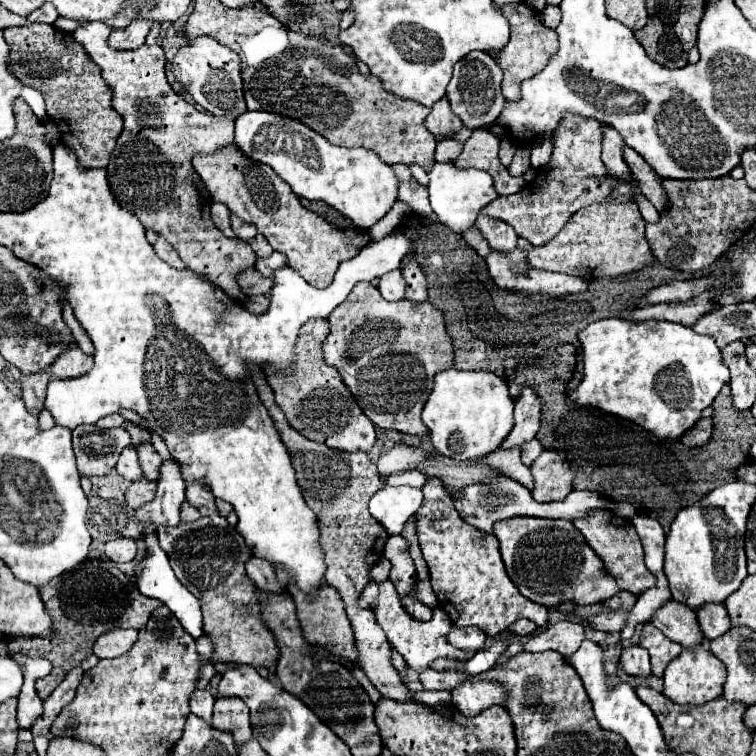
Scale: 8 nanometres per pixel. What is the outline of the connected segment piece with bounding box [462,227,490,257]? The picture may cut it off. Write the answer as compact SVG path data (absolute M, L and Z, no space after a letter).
M472 227L472 229L468 229L466 233L462 233L462 237L470 243L470 247L474 247L482 257L490 251L490 245L486 243L486 239L482 237L482 233L478 231L478 227Z

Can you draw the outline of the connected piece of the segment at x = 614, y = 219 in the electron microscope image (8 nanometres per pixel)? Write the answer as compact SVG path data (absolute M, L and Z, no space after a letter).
M602 201L578 209L562 227L562 231L546 245L530 247L524 239L520 239L518 247L526 247L532 267L576 275L586 281L626 275L630 271L640 271L646 267L646 263L656 261L646 243L644 225L646 221L634 201Z

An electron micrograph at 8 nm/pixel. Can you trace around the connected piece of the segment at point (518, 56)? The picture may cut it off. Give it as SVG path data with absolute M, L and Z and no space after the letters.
M526 1L502 5L500 11L510 21L510 41L506 43L506 47L502 47L502 51L490 51L490 55L498 61L498 65L504 71L502 95L506 99L518 99L520 97L520 83L524 79L540 73L546 67L548 57L558 49L558 35L554 29L548 29L540 21L538 11L534 11L530 5L526 5Z

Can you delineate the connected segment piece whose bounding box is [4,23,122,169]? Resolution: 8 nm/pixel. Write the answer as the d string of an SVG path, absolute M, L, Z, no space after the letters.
M26 23L22 27L6 27L4 39L10 47L10 73L28 87L42 91L46 99L46 113L60 129L60 141L78 157L78 163L86 169L100 169L108 165L108 157L122 131L122 115L112 107L112 91L100 77L100 69L90 61L80 43L74 43L70 33L64 33L48 23Z

